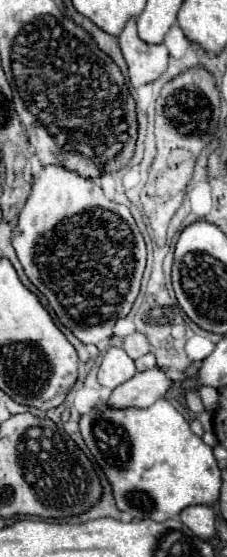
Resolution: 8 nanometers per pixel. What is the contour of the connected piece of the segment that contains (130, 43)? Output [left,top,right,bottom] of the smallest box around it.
[119,19,167,89]

